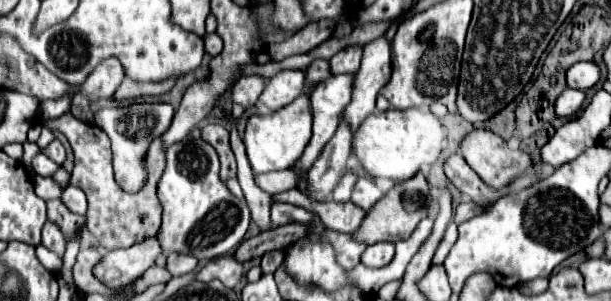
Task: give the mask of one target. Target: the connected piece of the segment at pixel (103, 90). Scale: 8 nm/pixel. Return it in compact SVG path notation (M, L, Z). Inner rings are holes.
M107 59L103 65L99 65L89 77L87 81L79 87L79 91L73 97L73 105L71 105L71 113L85 121L85 123L93 123L93 111L91 111L91 103L105 97L113 97L113 93L119 89L123 81L123 69L121 63L117 59Z

